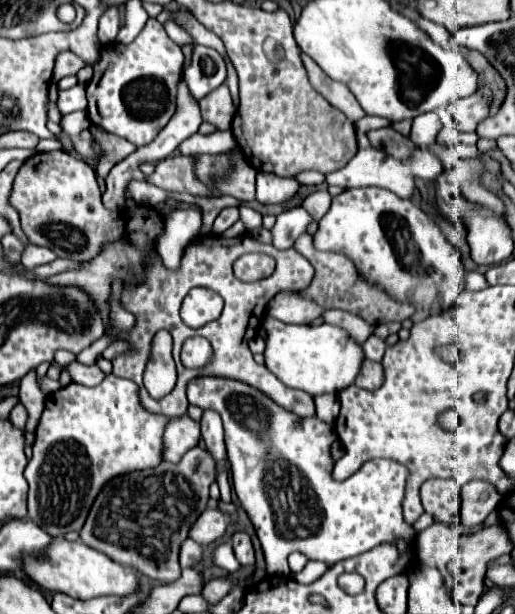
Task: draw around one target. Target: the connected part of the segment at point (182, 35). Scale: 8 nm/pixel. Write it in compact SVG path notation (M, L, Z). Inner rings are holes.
M167 21L165 23L165 31L167 31L167 35L177 43L177 45L185 45L185 43L193 43L193 39L191 39L191 35L189 33L185 33L185 31L181 31L173 21Z

